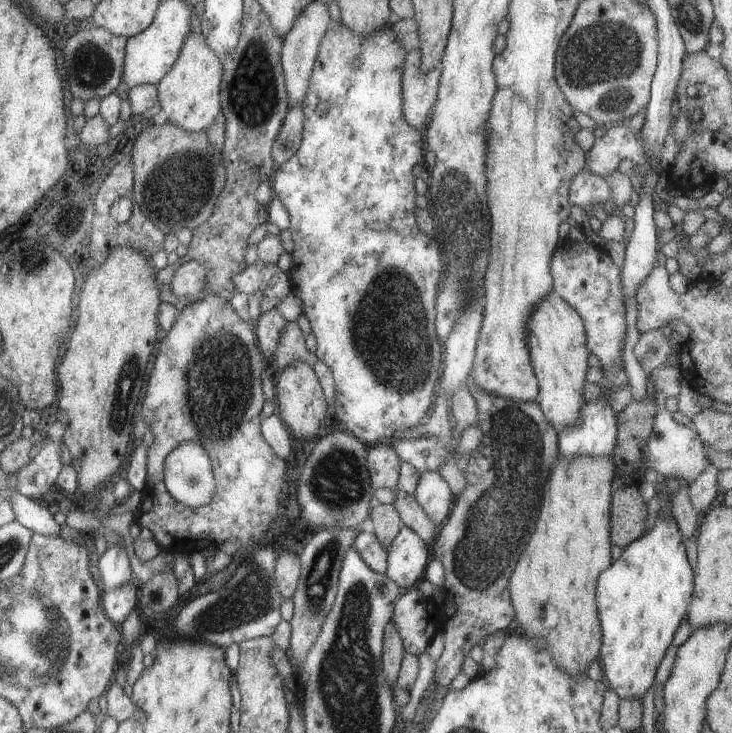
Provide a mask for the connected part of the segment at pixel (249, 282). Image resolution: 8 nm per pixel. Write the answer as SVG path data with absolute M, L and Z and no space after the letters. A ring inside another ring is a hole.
M257 259L248 265L235 280L236 290L244 294L254 294L262 290L268 298L288 296L291 291L290 278L278 265L264 263Z

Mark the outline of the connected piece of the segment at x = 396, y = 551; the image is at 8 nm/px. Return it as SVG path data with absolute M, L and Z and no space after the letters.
M404 525L387 546L387 569L384 574L400 588L410 588L424 576L431 556L427 542Z

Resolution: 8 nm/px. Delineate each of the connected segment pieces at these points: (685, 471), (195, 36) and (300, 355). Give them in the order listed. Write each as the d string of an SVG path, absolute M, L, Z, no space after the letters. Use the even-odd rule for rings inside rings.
M657 388L653 396L656 401L654 431L642 447L641 461L646 468L653 467L660 477L676 477L690 483L710 464L702 448L702 440L691 426L681 425L674 420L673 414L665 408L666 396L660 389Z
M190 31L173 67L157 82L158 100L167 120L187 131L206 131L221 111L223 64L206 42L203 32Z
M288 321L282 329L275 356L270 361L271 370L280 370L296 361L307 362L311 367L319 359L306 348L305 334L298 327L297 321Z

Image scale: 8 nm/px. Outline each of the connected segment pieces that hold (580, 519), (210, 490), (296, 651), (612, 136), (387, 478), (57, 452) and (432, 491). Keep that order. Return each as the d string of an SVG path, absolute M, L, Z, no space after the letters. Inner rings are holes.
M558 453L556 464L550 470L544 488L544 498L536 520L536 528L509 580L512 606L519 626L525 630L524 635L538 638L542 634L542 640L538 642L540 644L547 642L551 646L555 663L567 675L573 677L586 673L588 664L598 660L601 647L602 629L598 606L596 606L596 580L600 572L610 566L610 548L613 544L610 542L611 492L614 489L611 482L614 473L615 464L612 455L578 455L569 459L565 454Z
M194 441L181 442L165 458L165 485L168 492L182 504L196 508L212 502L216 492L216 481L213 475L211 458L208 451L200 443Z
M319 528L310 542L306 542L306 546L303 546L302 554L300 554L301 575L292 596L294 609L293 617L289 621L291 624L290 645L286 650L294 671L303 665L303 661L306 660L307 654L319 637L327 614L335 603L342 561L346 549L352 547L357 534L358 531L352 529L335 529L333 532L325 532Z
M627 123L610 126L595 140L591 149L586 151L586 168L605 178L618 171L618 164L622 158L628 158L636 164L643 163L645 145L639 132L632 132Z
M386 442L373 444L368 450L367 462L374 489L395 489L399 483L402 462L399 454Z
M50 437L40 448L36 448L30 464L21 468L15 476L18 492L37 500L50 490L63 467L62 444L59 438Z
M438 470L421 473L413 495L438 528L447 521L456 498Z

